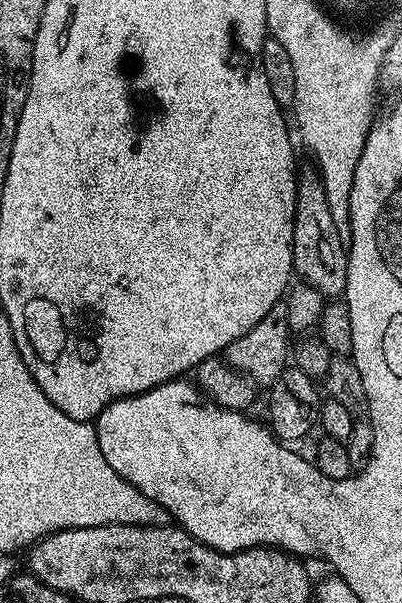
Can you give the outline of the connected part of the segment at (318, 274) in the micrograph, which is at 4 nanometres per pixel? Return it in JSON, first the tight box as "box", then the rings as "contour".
{"box":[293,171,347,298],"contour":[[[300,171],[295,185],[295,221],[293,222],[293,262],[294,275],[325,298],[339,298],[347,290],[347,249],[341,242],[341,233],[333,223],[333,213],[325,198],[325,186],[318,171]]]}

